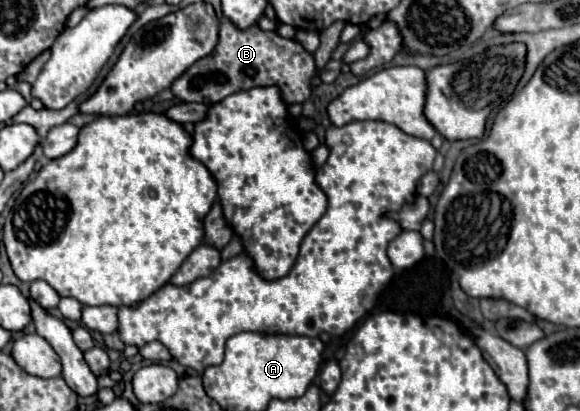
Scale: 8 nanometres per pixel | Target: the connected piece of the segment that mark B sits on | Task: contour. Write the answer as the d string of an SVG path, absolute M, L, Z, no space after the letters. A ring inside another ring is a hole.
M222 18L218 44L212 50L212 54L192 64L172 84L172 92L176 96L180 94L180 100L184 102L214 104L238 90L278 84L284 102L296 104L304 102L312 94L312 78L316 74L318 68L314 56L308 50L304 50L300 42L280 38L276 32L262 32L258 26L250 26L248 30L238 30L232 26L232 22Z

